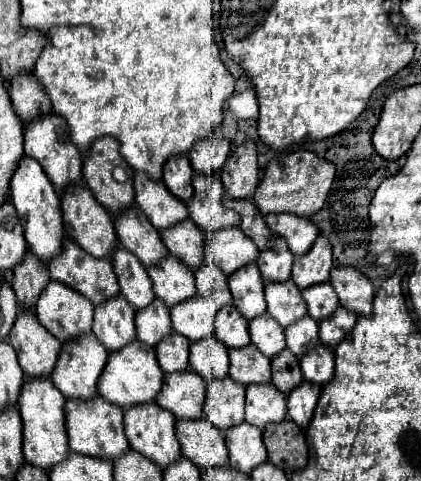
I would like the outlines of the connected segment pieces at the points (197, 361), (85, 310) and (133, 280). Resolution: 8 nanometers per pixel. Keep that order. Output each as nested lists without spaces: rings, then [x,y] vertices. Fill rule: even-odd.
[[[215,335],[209,339],[199,339],[189,347],[189,367],[199,373],[205,381],[223,379],[229,371],[229,355],[225,343]]]
[[[51,281],[45,291],[41,291],[35,313],[41,325],[45,325],[45,329],[49,329],[59,341],[69,341],[89,333],[93,325],[93,309],[93,303],[81,297],[81,293]]]
[[[117,245],[113,251],[113,267],[121,293],[129,299],[129,303],[133,303],[135,309],[147,307],[155,295],[147,269],[141,267],[141,261],[131,251]]]

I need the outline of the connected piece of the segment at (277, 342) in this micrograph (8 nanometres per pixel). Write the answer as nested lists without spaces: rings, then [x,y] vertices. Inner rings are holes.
[[[267,313],[249,321],[249,335],[251,343],[255,343],[257,349],[267,357],[273,357],[285,349],[283,327]]]

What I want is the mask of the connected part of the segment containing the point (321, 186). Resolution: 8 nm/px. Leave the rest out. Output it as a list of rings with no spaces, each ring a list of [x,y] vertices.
[[[299,149],[285,157],[271,159],[265,167],[263,179],[253,193],[253,201],[263,215],[267,213],[295,213],[295,215],[313,215],[317,213],[331,189],[335,179],[335,165],[317,157],[311,151]]]

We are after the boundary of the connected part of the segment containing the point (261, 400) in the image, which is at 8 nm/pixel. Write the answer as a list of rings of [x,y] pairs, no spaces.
[[[251,383],[245,387],[245,419],[247,423],[253,423],[259,429],[265,429],[269,423],[281,423],[287,413],[287,397],[277,391],[271,383]]]

